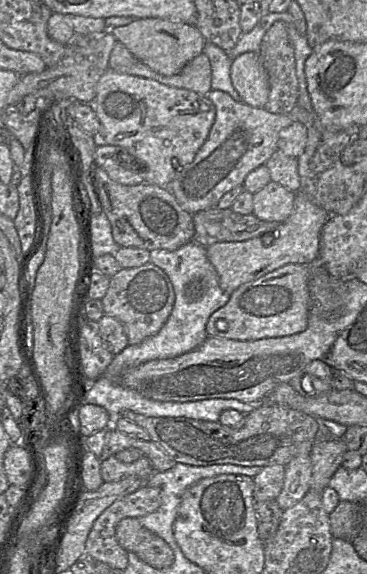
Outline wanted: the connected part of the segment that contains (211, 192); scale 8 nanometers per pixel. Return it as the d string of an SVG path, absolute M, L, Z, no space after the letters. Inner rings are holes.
M212 89L206 95L216 110L214 123L193 161L177 172L168 187L182 209L190 214L215 207L225 193L242 185L250 172L264 165L278 150L280 131L294 122L289 114L274 114L237 102L220 90Z

